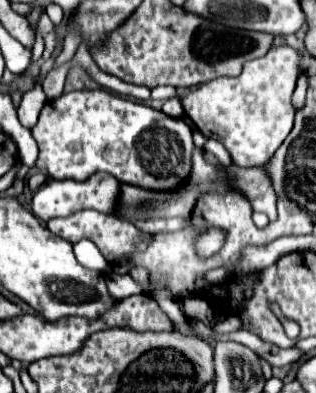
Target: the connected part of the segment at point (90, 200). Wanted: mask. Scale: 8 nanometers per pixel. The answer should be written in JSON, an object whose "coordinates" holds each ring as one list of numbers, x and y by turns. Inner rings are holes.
{"coordinates":[[97,172,91,178,87,178,85,182,49,180,35,192,35,196,31,200,31,210,43,222,47,222,51,218,65,218,65,216,69,216,77,210,85,210,85,208,93,208,93,210,113,216,113,204,117,202,117,192,121,192,121,184,115,180,115,176,109,176,105,172]]}

